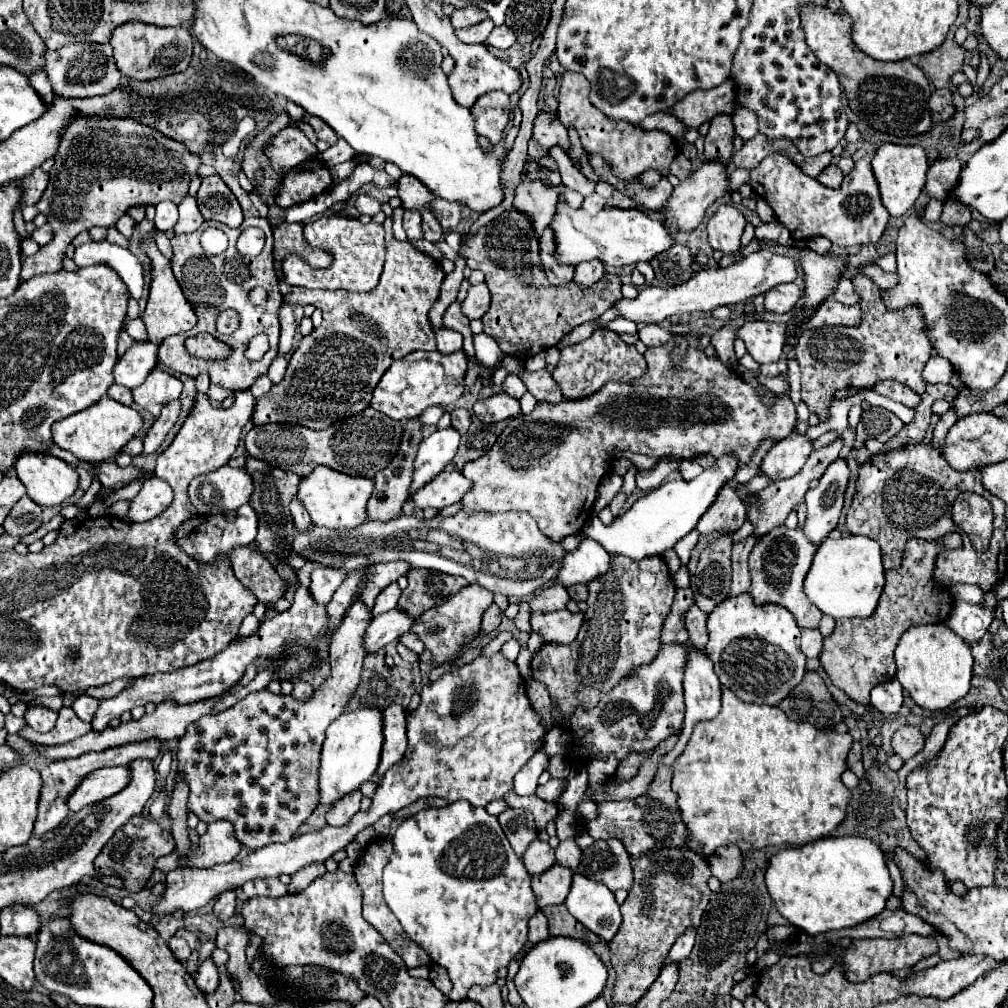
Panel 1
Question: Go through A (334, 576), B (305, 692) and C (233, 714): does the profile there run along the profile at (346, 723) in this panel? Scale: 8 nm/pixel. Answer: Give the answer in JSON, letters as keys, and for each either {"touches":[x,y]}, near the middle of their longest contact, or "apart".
{"A":"apart","B":"apart","C":{"touches":[320,757]}}

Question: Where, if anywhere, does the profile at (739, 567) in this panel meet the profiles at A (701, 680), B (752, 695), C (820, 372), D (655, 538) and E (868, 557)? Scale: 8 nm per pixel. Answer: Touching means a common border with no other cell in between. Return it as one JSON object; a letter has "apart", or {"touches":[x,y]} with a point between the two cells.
{"A":"apart","B":{"touches":[739,594]},"C":"apart","D":"apart","E":"apart"}

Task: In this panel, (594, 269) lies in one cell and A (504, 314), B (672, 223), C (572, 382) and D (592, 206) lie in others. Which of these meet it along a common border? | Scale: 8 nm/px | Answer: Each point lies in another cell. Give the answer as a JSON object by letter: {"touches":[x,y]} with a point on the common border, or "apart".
{"A":{"touches":[587,286]},"B":"apart","C":"apart","D":"apart"}

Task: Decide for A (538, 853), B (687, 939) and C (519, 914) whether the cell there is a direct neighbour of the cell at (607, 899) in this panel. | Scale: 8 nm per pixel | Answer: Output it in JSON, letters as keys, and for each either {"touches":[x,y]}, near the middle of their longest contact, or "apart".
{"A":"apart","B":"apart","C":"apart"}

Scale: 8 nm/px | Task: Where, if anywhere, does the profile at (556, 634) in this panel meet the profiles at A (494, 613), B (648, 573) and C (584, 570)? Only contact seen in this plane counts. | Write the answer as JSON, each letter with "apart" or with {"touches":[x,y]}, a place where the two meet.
{"A":"apart","B":{"touches":[573,638]},"C":"apart"}

